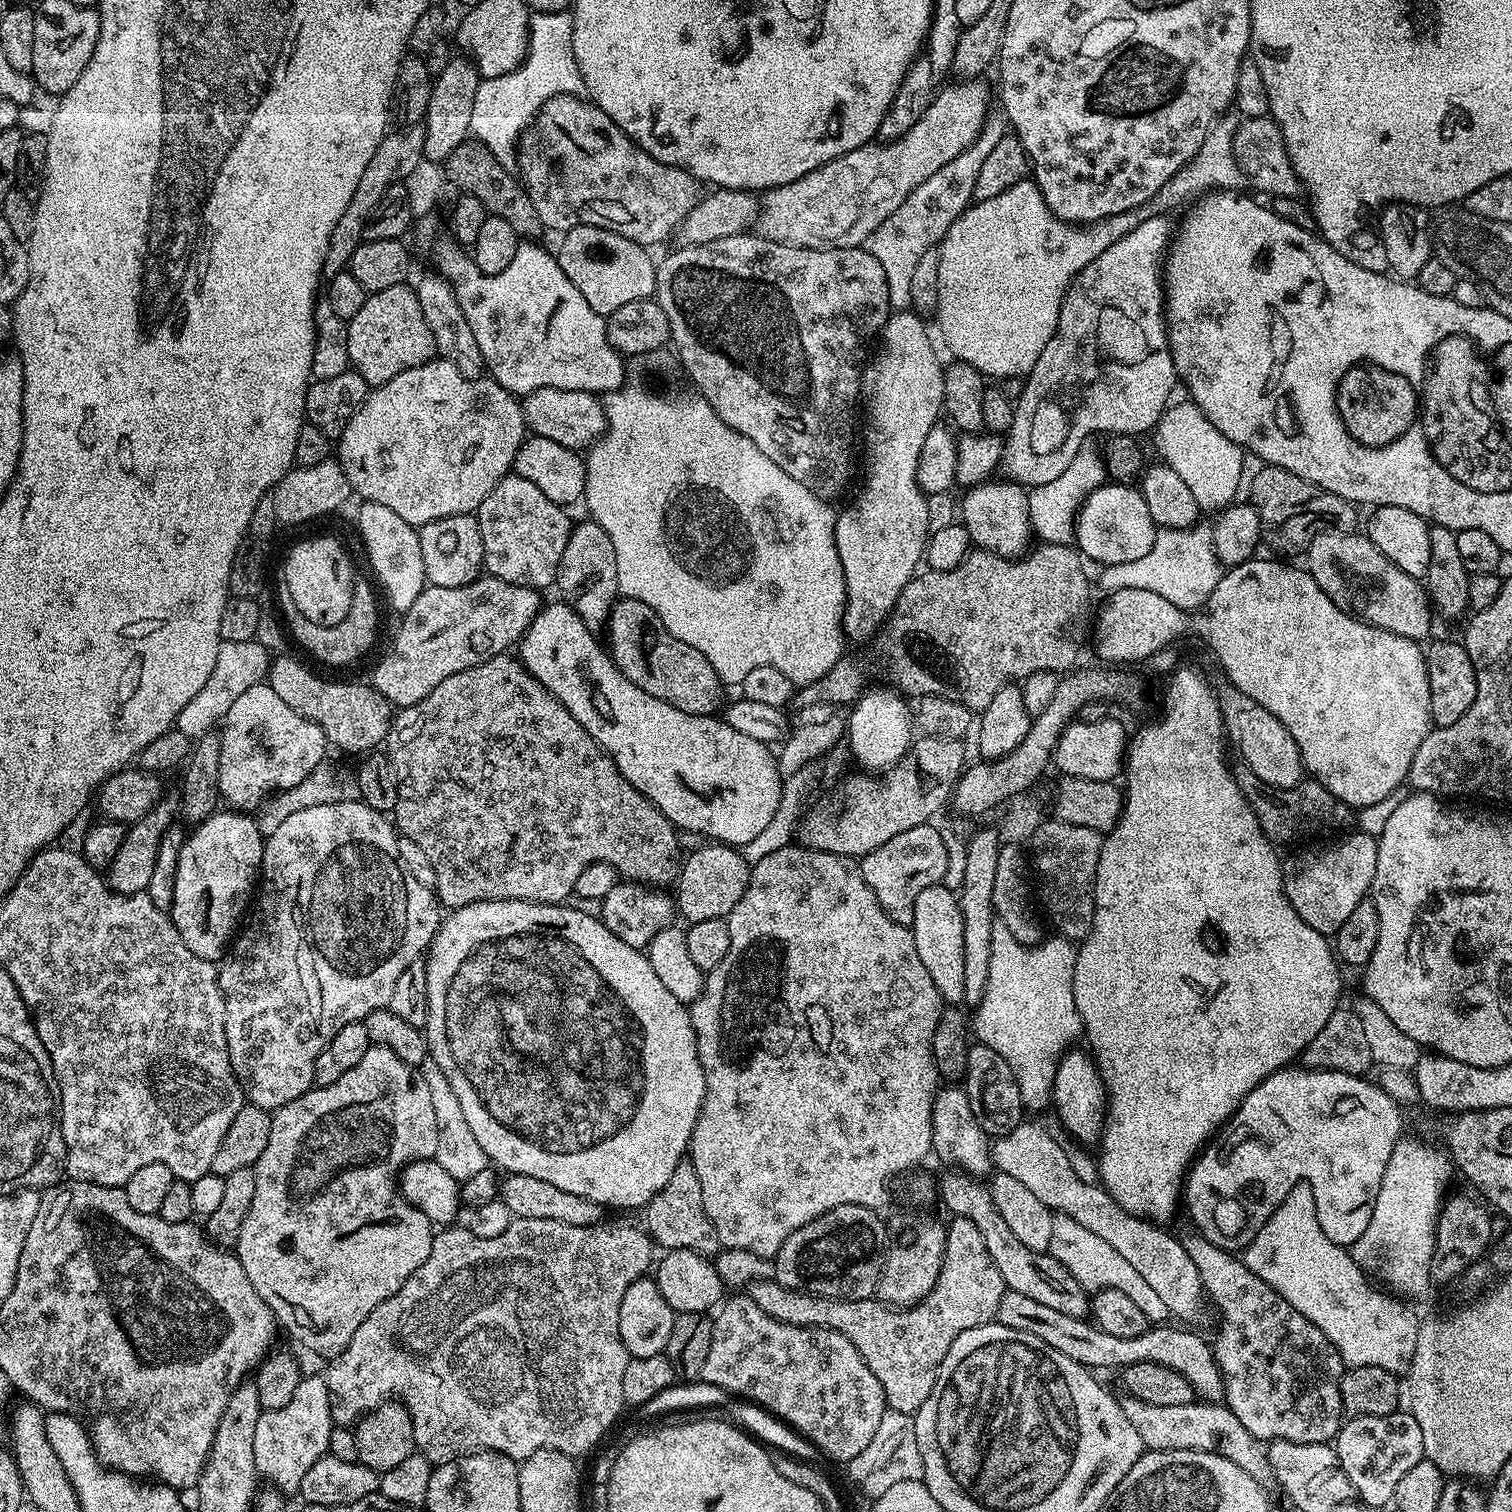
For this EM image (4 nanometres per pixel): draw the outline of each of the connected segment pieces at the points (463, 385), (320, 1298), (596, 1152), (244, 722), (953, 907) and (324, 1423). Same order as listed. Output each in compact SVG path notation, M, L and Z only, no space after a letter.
M433 358L422 366L414 366L414 370L402 370L402 374L398 374L398 378L390 378L390 382L373 387L369 391L363 406L354 414L354 418L350 418L346 430L338 438L340 465L352 486L353 493L357 497L360 495L361 501L387 506L390 510L394 510L394 514L398 514L398 518L402 518L402 522L419 526L434 522L438 518L475 513L476 509L482 506L486 494L490 494L490 490L494 490L494 486L498 486L500 479L513 471L520 443L526 438L521 401L487 374L476 376L473 380L468 376L471 375L466 374L465 369L458 367L454 362L443 358Z
M373 1044L372 1047L368 1048L366 1054L362 1057L362 1062L358 1062L358 1066L354 1066L354 1070L349 1070L347 1074L342 1074L342 1078L338 1078L338 1082L321 1088L313 1086L306 1094L294 1098L294 1102L286 1102L286 1106L277 1108L272 1113L270 1142L266 1142L266 1150L262 1150L262 1158L258 1158L258 1162L254 1165L256 1170L254 1202L250 1202L250 1214L246 1214L246 1222L242 1222L242 1230L236 1239L234 1251L237 1258L242 1262L242 1270L246 1270L246 1278L250 1278L250 1286L254 1286L254 1290L258 1290L262 1302L266 1302L266 1306L270 1306L270 1310L275 1314L279 1327L283 1331L285 1328L298 1343L305 1344L310 1351L317 1352L318 1355L324 1356L323 1358L331 1358L342 1354L342 1350L346 1350L346 1346L350 1346L350 1338L354 1338L354 1333L358 1331L358 1326L362 1326L362 1322L366 1322L366 1318L370 1318L373 1310L382 1302L386 1302L386 1298L398 1294L398 1290L402 1290L406 1278L410 1278L410 1274L414 1274L414 1270L418 1270L418 1266L422 1266L422 1262L426 1262L426 1258L430 1254L434 1226L428 1221L426 1214L422 1214L422 1210L418 1210L414 1206L410 1206L410 1202L406 1202L406 1198L400 1193L398 1187L398 1177L407 1164L413 1164L415 1160L431 1160L435 1157L437 1150L438 1122L434 1122L434 1106L430 1103L430 1086L426 1086L426 1078L413 1065L402 1062L402 1058L398 1058L398 1054L394 1054L394 1050L390 1050L381 1044Z
M487 900L471 904L465 908L457 908L451 913L452 916L441 923L436 931L436 936L430 945L430 955L426 960L428 973L426 974L426 992L428 998L428 1020L423 1026L428 1042L430 1059L438 1062L438 1070L446 1074L446 1082L450 1082L450 1090L454 1090L454 1095L458 1097L458 1102L462 1105L462 1114L466 1117L466 1123L470 1125L474 1138L478 1138L478 1143L482 1145L482 1150L486 1150L489 1161L497 1169L505 1168L503 1171L508 1174L526 1174L530 1178L542 1178L542 1182L551 1182L558 1186L558 1190L566 1190L566 1194L578 1194L590 1202L600 1205L601 1209L608 1208L637 1208L643 1209L670 1182L670 1174L679 1166L680 1161L685 1159L689 1151L694 1128L698 1122L698 1114L702 1110L702 1102L706 1094L706 1082L704 1081L704 1071L698 1058L698 1046L696 1045L696 1035L692 1025L692 1013L666 986L662 986L662 981L658 979L658 974L654 974L654 966L650 966L647 955L641 949L634 946L626 946L622 938L614 938L610 930L606 930L604 921L599 915L583 912L580 908L567 908L567 903L559 904L535 904L525 900Z
M266 682L252 684L234 698L234 706L225 714L218 733L221 753L217 786L223 803L232 810L259 809L270 794L298 786L302 778L325 763L324 751L330 748L322 726L290 710Z
M941 882L934 886L926 886L922 894L918 894L918 902L914 902L914 922L912 937L914 946L918 946L918 958L922 958L922 966L930 973L934 986L938 990L941 1001L948 1006L956 1006L964 999L964 967L962 967L962 914L957 893Z
M305 1375L286 1406L260 1413L258 1426L254 1429L254 1466L257 1473L263 1479L265 1476L267 1483L282 1493L299 1493L302 1478L310 1471L310 1466L327 1453L333 1427L327 1379L323 1375Z

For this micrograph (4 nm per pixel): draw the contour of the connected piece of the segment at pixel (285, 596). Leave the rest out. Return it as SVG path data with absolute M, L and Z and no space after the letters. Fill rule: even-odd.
M357 579L352 585L352 601L350 610L342 622L334 626L322 626L310 622L298 606L294 606L294 598L290 594L281 591L280 608L284 611L284 620L288 623L288 628L292 631L292 636L313 656L316 660L321 660L324 664L333 664L334 667L340 668L343 664L352 664L355 660L360 660L376 644L376 631L380 628L380 604L376 601L377 589L374 587L371 579ZM372 584L373 588L372 589ZM376 591L376 592L375 592Z

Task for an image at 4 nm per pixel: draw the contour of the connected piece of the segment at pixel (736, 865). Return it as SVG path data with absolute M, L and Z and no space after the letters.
M704 842L697 852L692 852L683 857L680 874L674 881L674 903L678 909L679 915L685 916L688 924L697 924L698 922L710 922L710 918L725 919L738 906L742 894L746 894L748 885L748 873L750 865L743 855L733 845L721 844L719 842Z

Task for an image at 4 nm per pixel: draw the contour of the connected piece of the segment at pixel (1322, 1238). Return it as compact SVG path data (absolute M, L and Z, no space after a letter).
M1301 1182L1290 1190L1284 1203L1278 1206L1278 1210L1274 1210L1272 1217L1261 1226L1247 1248L1243 1249L1242 1259L1251 1272L1262 1278L1262 1282L1269 1284L1286 1302L1290 1302L1290 1306L1294 1306L1294 1310L1298 1310L1298 1314L1314 1322L1314 1326L1318 1326L1318 1330L1330 1338L1348 1368L1382 1366L1382 1370L1407 1373L1414 1358L1414 1346L1418 1346L1421 1317L1416 1317L1415 1310L1407 1308L1403 1299L1387 1291L1375 1292L1364 1277L1365 1269L1356 1264L1351 1251L1339 1248L1330 1242L1330 1238L1326 1238L1326 1234L1322 1234L1311 1186Z

